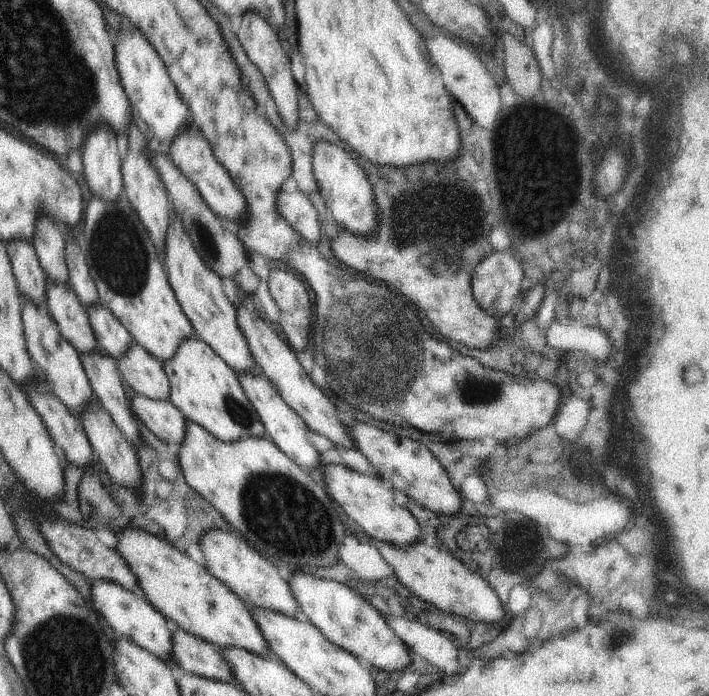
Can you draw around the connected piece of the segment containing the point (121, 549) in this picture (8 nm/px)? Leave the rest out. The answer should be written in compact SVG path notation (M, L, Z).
M122 528L120 532L116 532L116 538L117 545L114 550L116 550L116 554L120 554L126 560L126 566L130 568L134 578L140 582L142 596L146 596L145 602L150 602L164 618L167 618L170 624L217 644L221 648L244 648L258 656L273 656L269 654L270 646L268 646L266 638L262 638L262 632L258 630L258 624L254 622L246 602L238 598L232 590L226 588L202 565L184 553L177 543L170 542L165 536L156 536L146 530L140 530L140 528Z

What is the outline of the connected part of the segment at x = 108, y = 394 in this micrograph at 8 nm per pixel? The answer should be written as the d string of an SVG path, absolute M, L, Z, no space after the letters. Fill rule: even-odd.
M79 352L80 362L86 370L90 386L101 402L102 408L110 414L114 426L134 445L142 444L142 436L138 430L138 420L130 410L130 400L122 386L122 378L118 374L118 360L103 353Z

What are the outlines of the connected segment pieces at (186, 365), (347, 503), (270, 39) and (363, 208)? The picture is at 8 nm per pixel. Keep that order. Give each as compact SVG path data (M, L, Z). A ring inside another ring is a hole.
M190 336L178 346L174 358L164 360L162 364L170 380L170 396L166 400L174 404L190 422L202 426L214 438L223 441L266 437L262 420L256 418L254 406L250 406L242 386L238 386L240 380L236 372L206 342Z
M328 463L320 468L323 471L324 490L326 494L340 506L346 517L352 518L356 524L373 540L388 542L394 546L412 546L418 542L422 530L420 524L412 518L407 508L394 502L394 489L380 477L369 473L360 473L342 464Z
M248 11L241 18L240 26L235 28L236 38L240 40L242 44L242 50L246 52L246 60L252 62L252 66L258 68L258 72L262 74L264 82L266 82L266 88L270 92L270 96L274 98L278 114L282 116L284 124L289 129L296 128L298 126L298 92L300 87L298 86L297 79L294 78L293 67L290 64L290 58L288 58L285 50L281 47L277 33L272 31L270 25L258 14Z
M320 140L312 148L312 172L314 172L318 190L324 198L326 207L330 209L338 224L342 224L348 232L360 234L360 236L374 234L378 226L372 182L364 171L346 150L332 142Z

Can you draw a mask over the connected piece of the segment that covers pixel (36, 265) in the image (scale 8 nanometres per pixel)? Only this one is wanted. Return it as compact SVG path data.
M14 238L12 242L6 242L5 247L19 292L35 305L46 307L44 282L47 276L40 266L40 260L32 244Z

